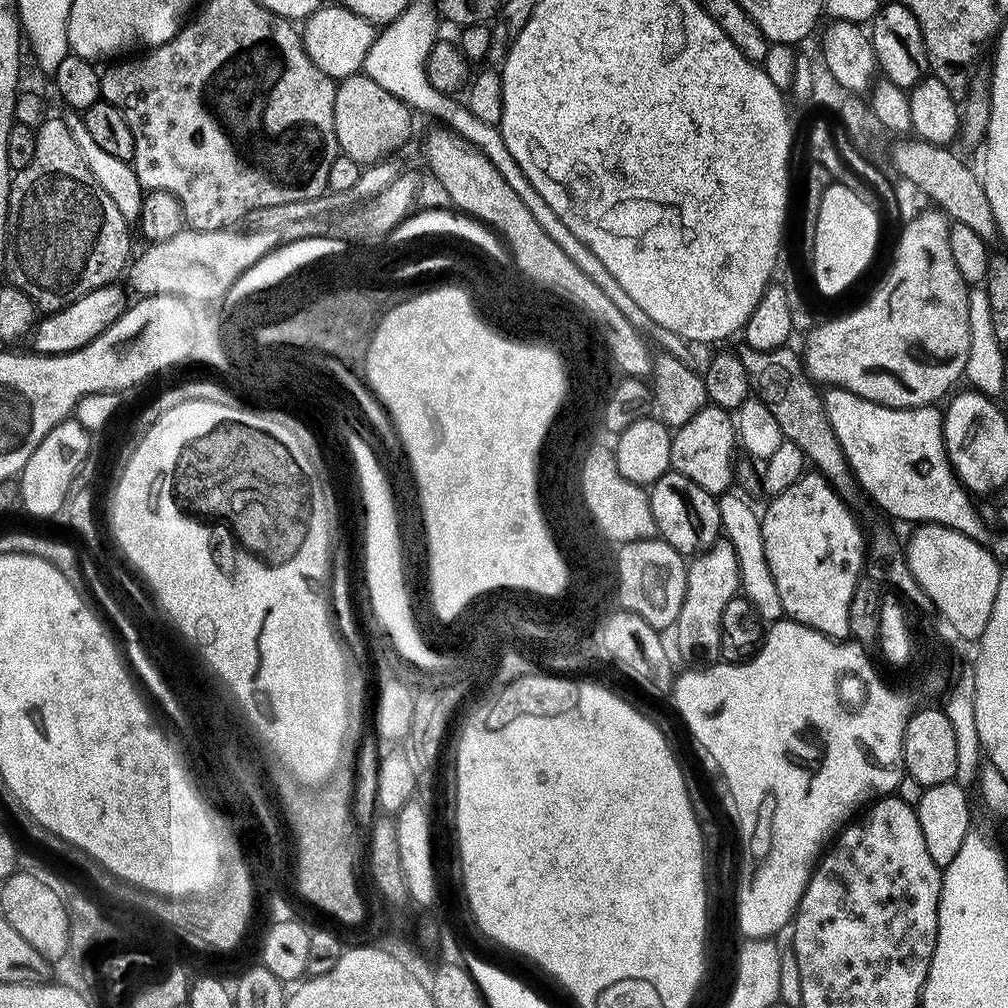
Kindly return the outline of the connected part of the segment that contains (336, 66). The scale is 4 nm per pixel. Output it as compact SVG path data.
M339 3L336 4L330 5L329 8L317 8L302 24L302 39L308 57L332 82L339 82L348 75L359 73L363 69L370 46L374 46L378 39L377 25L368 23Z

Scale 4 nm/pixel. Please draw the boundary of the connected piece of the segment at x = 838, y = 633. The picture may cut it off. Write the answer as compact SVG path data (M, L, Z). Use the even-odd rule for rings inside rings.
M805 474L800 480L794 482L793 485L789 486L783 492L775 493L770 500L772 501L769 502L768 509L763 510L760 517L764 554L766 562L768 562L770 574L774 578L774 584L776 584L776 589L778 589L778 595L780 595L780 602L782 602L785 615L791 620L798 621L799 624L818 629L835 640L847 639L849 637L849 606L865 565L866 536L864 538L857 520L852 517L851 510L844 505L844 502L846 502L845 497L828 483L826 477L819 474L812 474L812 476L811 474Z

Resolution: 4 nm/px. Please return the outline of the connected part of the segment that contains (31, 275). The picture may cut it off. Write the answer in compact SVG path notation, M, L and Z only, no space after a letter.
M47 117L36 128L34 158L30 166L15 173L11 181L12 189L8 191L8 239L2 244L4 272L8 275L7 283L24 291L37 309L67 306L73 300L119 281L125 275L132 252L129 221L122 218L110 194L98 186L63 117Z

